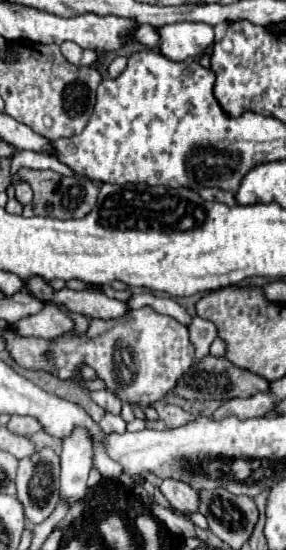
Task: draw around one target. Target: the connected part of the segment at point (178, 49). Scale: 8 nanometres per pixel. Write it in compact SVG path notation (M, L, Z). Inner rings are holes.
M172 23L160 27L158 31L160 51L172 61L194 59L216 41L212 25L206 23Z

